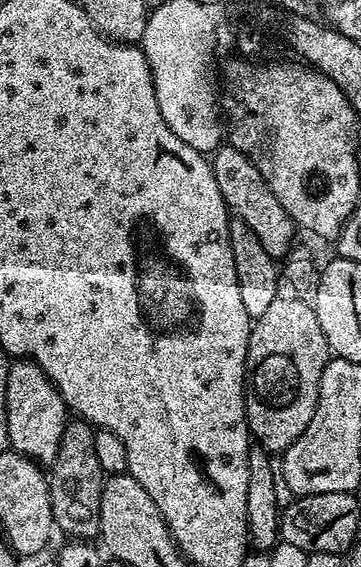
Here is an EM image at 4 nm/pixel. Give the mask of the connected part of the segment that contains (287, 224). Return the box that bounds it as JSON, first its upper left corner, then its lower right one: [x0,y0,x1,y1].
[210,145,298,260]

